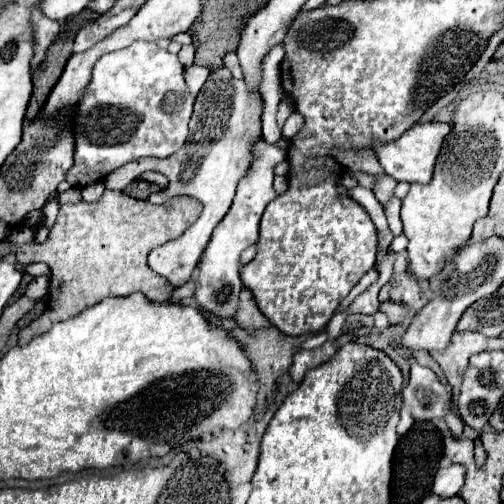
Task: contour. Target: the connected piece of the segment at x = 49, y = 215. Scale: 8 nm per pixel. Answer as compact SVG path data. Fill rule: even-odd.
M57 198L55 200L49 200L45 206L43 206L43 212L45 212L45 226L51 228L55 224L55 218L57 218L57 212L59 212L59 206L57 206Z

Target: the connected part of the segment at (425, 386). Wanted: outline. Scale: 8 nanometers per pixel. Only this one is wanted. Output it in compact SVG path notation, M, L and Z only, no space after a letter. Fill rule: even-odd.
M413 362L409 384L403 388L403 398L415 420L433 420L445 416L449 392L431 368Z

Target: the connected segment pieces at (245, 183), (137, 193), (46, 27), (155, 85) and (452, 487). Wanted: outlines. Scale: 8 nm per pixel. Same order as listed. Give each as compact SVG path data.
M257 140L251 148L253 152L253 160L251 160L251 168L247 172L247 176L243 176L239 180L237 186L237 194L233 200L233 206L229 210L229 214L217 224L217 228L213 230L213 236L201 256L201 262L197 266L197 292L195 298L199 302L201 308L205 308L207 312L213 312L215 316L227 316L233 318L235 308L237 308L237 300L239 300L239 292L241 292L241 278L239 278L239 258L241 252L245 248L249 248L251 244L255 244L259 240L259 222L263 216L265 206L277 196L273 190L273 168L285 160L287 152L279 150L277 146L267 144L265 140Z
M135 180L135 182L133 182L129 188L125 188L123 192L129 194L129 196L133 196L133 198L143 198L143 200L147 200L149 194L157 192L157 184L143 182L143 180Z
M33 10L31 22L33 22L33 28L35 28L35 56L31 60L31 66L33 66L33 70L37 70L41 66L41 62L45 60L47 48L57 38L61 26L59 26L57 20L47 18L41 10Z
M135 42L123 50L103 56L95 68L91 84L87 86L75 118L75 164L67 172L67 182L75 188L83 188L93 182L101 182L113 170L139 158L169 158L187 140L187 124L193 112L193 94L183 80L183 66L175 54L157 48L153 42Z
M451 464L451 466L439 468L439 472L435 474L435 482L433 482L433 494L443 496L443 498L455 496L461 492L463 480L465 480L465 466Z

